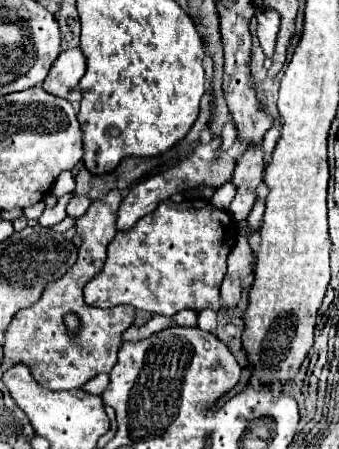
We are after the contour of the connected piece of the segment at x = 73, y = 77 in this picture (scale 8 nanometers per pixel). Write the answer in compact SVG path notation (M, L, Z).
M81 48L63 50L55 60L47 80L43 82L43 88L69 102L79 102L81 100L79 80L83 78L83 74L85 74L85 56Z

